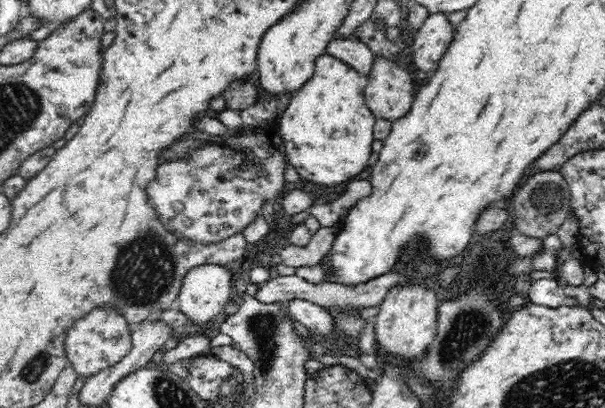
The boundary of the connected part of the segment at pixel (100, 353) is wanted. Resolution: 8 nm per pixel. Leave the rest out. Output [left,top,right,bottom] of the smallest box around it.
[65,308,133,378]

